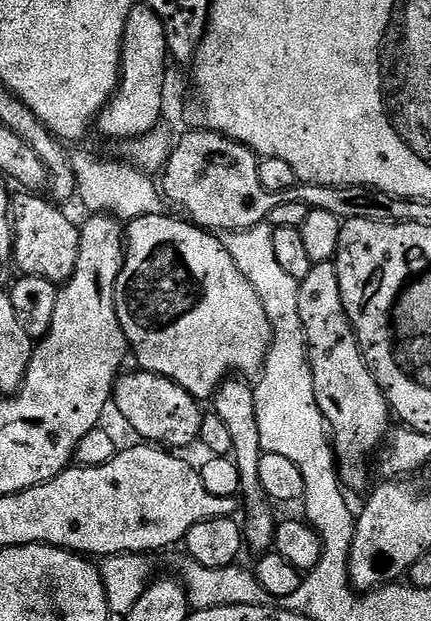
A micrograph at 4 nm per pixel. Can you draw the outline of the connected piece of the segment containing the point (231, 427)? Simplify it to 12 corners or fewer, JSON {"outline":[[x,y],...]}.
{"outline":[[223,382],[213,415],[228,426],[241,495],[250,513],[244,544],[274,547],[276,519],[260,486],[260,426],[254,388]]}

